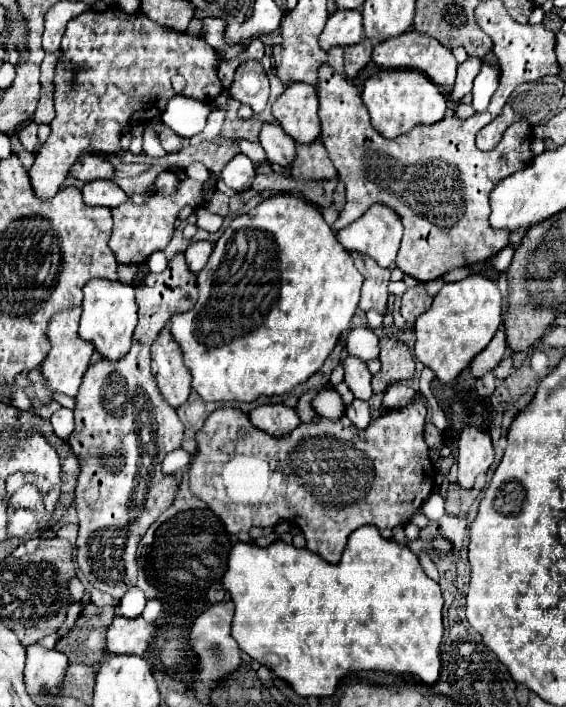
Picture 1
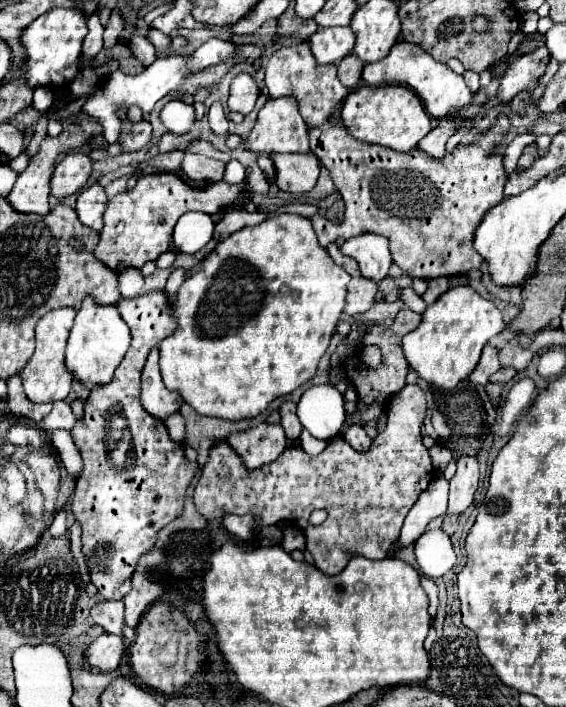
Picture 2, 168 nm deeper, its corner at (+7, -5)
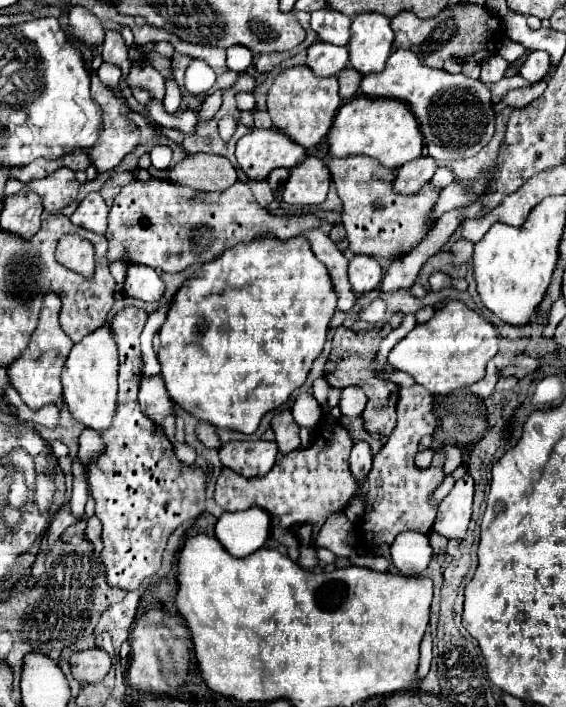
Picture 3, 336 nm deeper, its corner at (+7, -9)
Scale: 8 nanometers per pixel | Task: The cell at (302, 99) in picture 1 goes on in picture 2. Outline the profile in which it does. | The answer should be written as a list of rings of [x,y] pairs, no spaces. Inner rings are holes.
[[[278,98],[278,100],[268,100],[264,108],[258,112],[256,126],[252,128],[250,136],[244,142],[246,148],[262,154],[270,152],[296,152],[296,154],[306,154],[310,152],[308,148],[308,126],[302,122],[302,116],[298,114],[298,102],[292,98]]]

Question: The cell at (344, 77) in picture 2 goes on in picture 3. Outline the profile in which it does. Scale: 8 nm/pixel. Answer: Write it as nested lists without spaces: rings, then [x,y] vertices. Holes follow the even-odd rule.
[[[346,66],[340,74],[338,74],[338,84],[340,84],[340,98],[342,100],[350,100],[352,96],[358,94],[358,88],[360,88],[360,80],[362,80],[362,74],[358,70],[354,70],[352,66]]]

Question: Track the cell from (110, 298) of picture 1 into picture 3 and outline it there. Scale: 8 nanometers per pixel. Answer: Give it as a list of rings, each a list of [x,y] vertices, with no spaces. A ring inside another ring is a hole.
[[[108,324],[88,334],[82,342],[74,344],[62,372],[64,386],[64,402],[80,424],[92,428],[96,432],[106,430],[112,424],[112,416],[116,410],[116,374],[118,374],[118,350],[112,338],[112,330]]]

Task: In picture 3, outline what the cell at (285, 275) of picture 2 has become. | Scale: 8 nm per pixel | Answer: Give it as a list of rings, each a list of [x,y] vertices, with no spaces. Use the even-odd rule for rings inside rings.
[[[294,236],[290,240],[278,240],[278,238],[258,238],[252,240],[248,244],[238,244],[230,250],[226,250],[226,254],[218,256],[216,260],[204,264],[196,276],[188,278],[184,282],[184,286],[176,292],[166,322],[160,328],[160,350],[158,350],[158,358],[162,364],[162,378],[166,382],[168,394],[170,398],[184,408],[188,414],[192,414],[198,420],[210,422],[218,428],[228,428],[228,430],[236,430],[242,434],[254,434],[258,430],[258,424],[262,420],[262,416],[278,406],[282,406],[290,394],[294,390],[298,390],[306,378],[308,372],[312,368],[312,362],[320,356],[322,346],[326,342],[326,332],[328,332],[328,324],[332,320],[332,314],[336,310],[336,294],[332,290],[332,282],[330,276],[326,272],[326,266],[314,256],[314,252],[310,250],[310,244],[306,242],[306,238],[302,236]]]

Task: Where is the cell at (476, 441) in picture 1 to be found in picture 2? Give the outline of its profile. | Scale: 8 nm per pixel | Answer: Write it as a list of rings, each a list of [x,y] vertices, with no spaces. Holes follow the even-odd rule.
[[[460,456],[456,460],[458,470],[454,478],[450,480],[450,500],[448,500],[448,512],[460,514],[464,512],[472,500],[474,492],[478,488],[478,460],[476,456]]]

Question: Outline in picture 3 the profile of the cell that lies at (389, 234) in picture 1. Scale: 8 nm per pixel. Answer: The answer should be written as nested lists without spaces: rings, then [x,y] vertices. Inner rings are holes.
[[[356,254],[348,266],[348,278],[356,294],[366,294],[376,290],[382,282],[382,268],[372,256]]]

